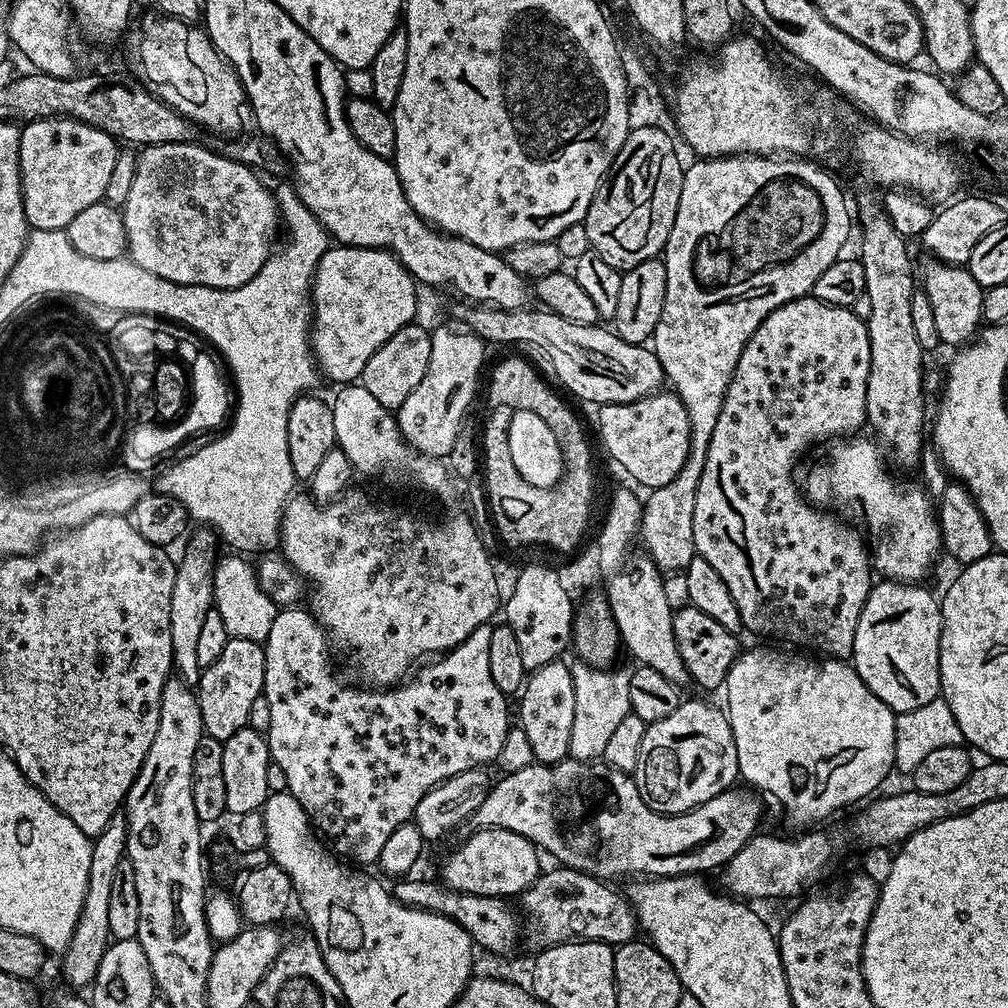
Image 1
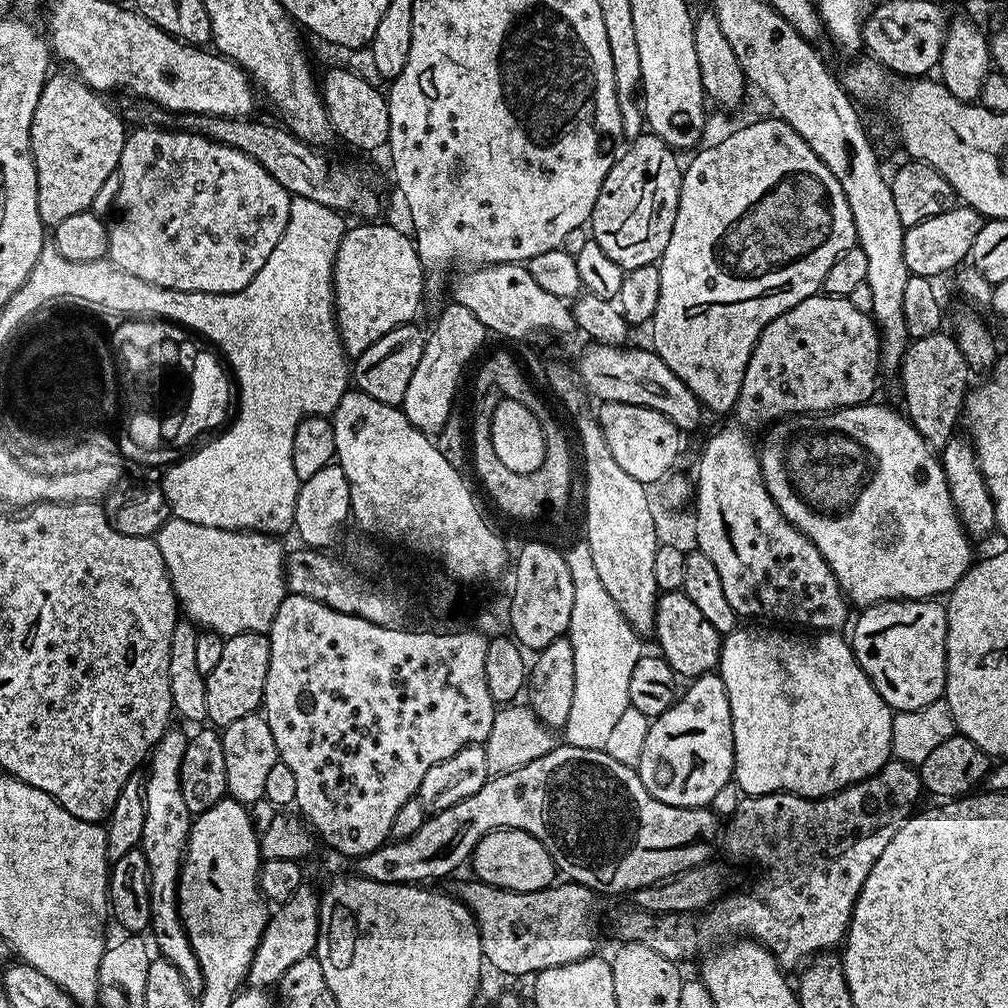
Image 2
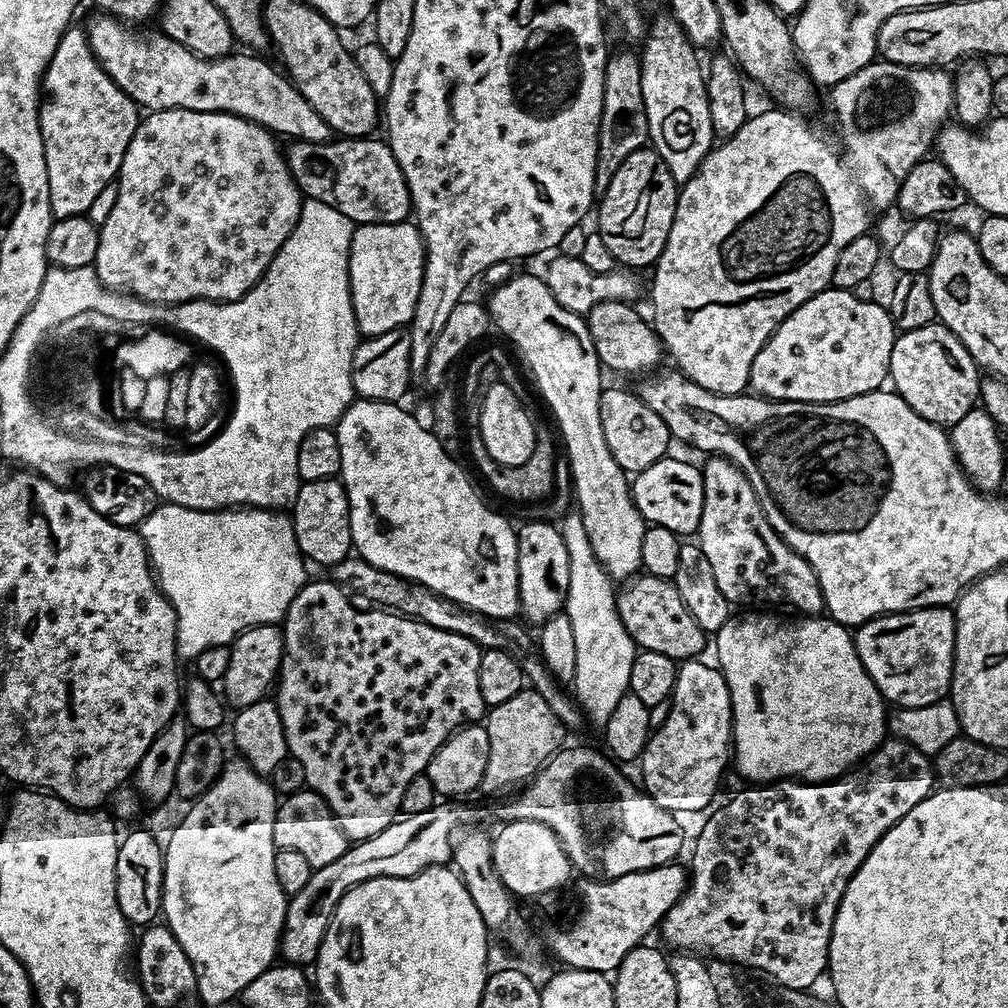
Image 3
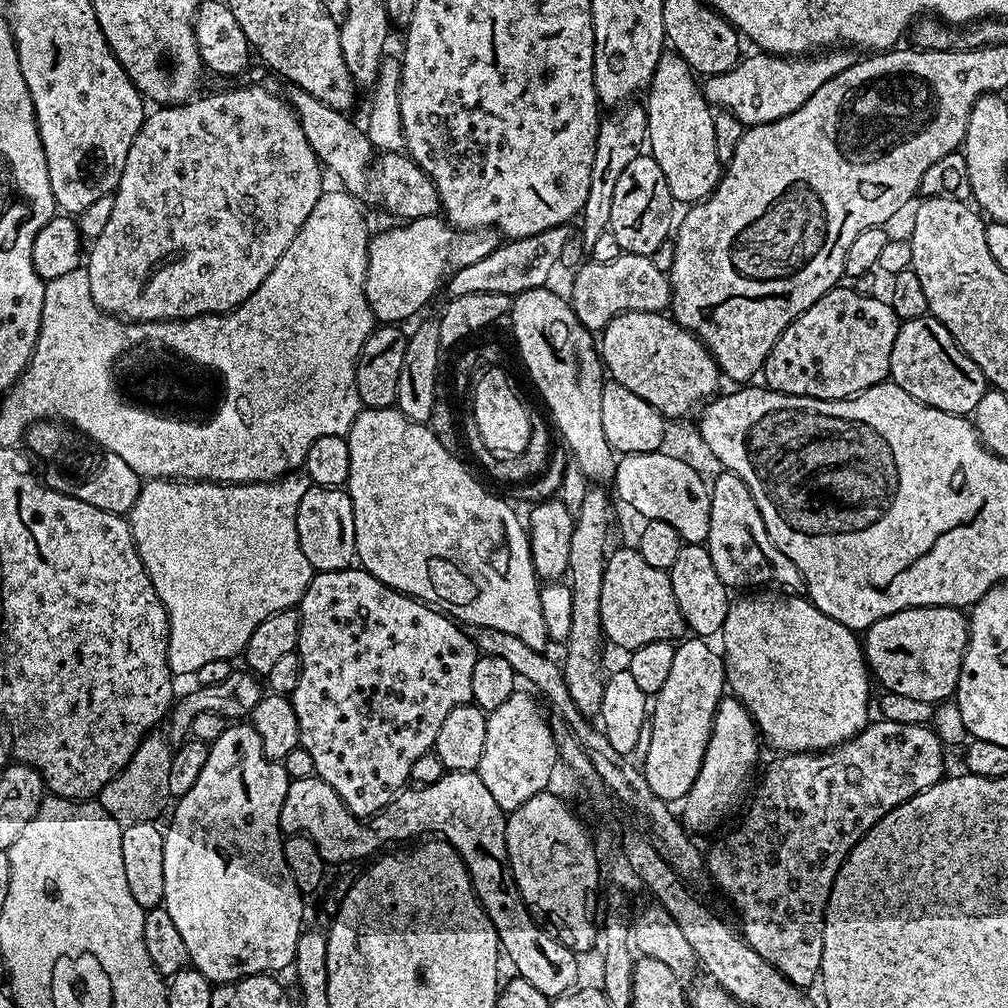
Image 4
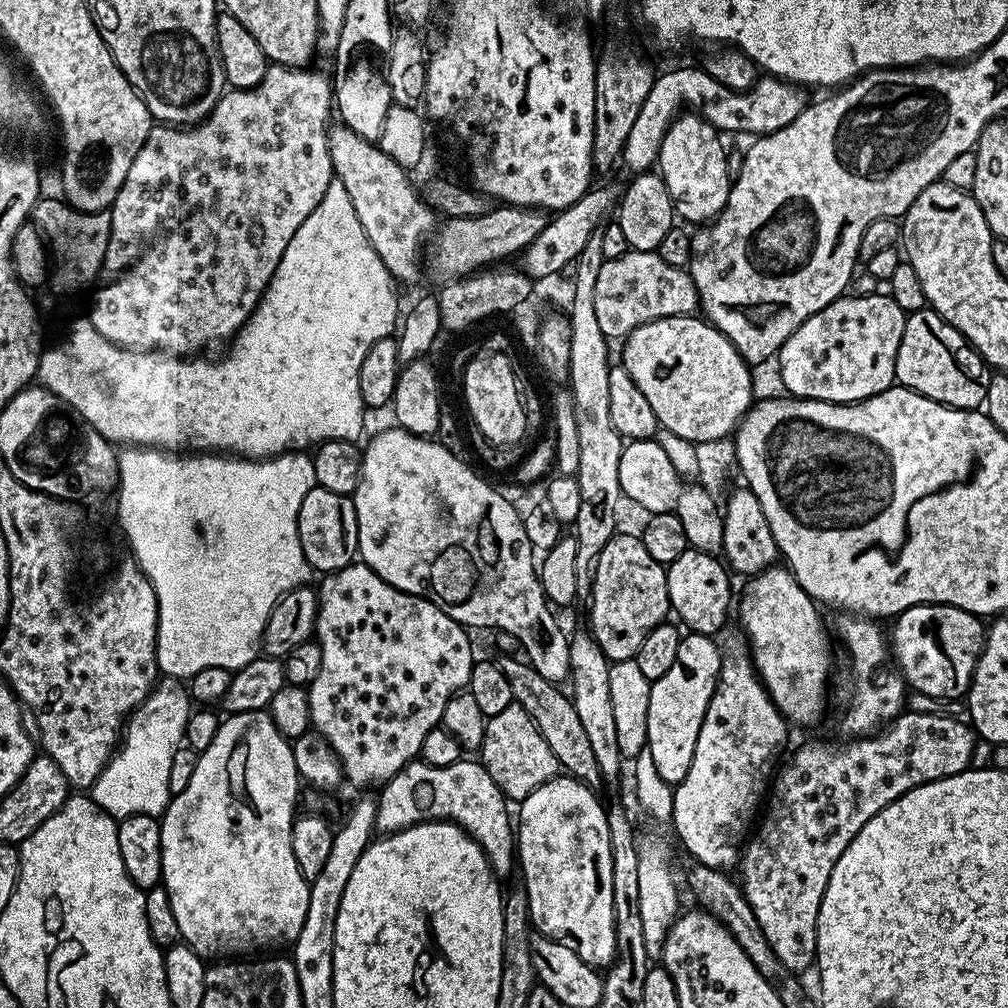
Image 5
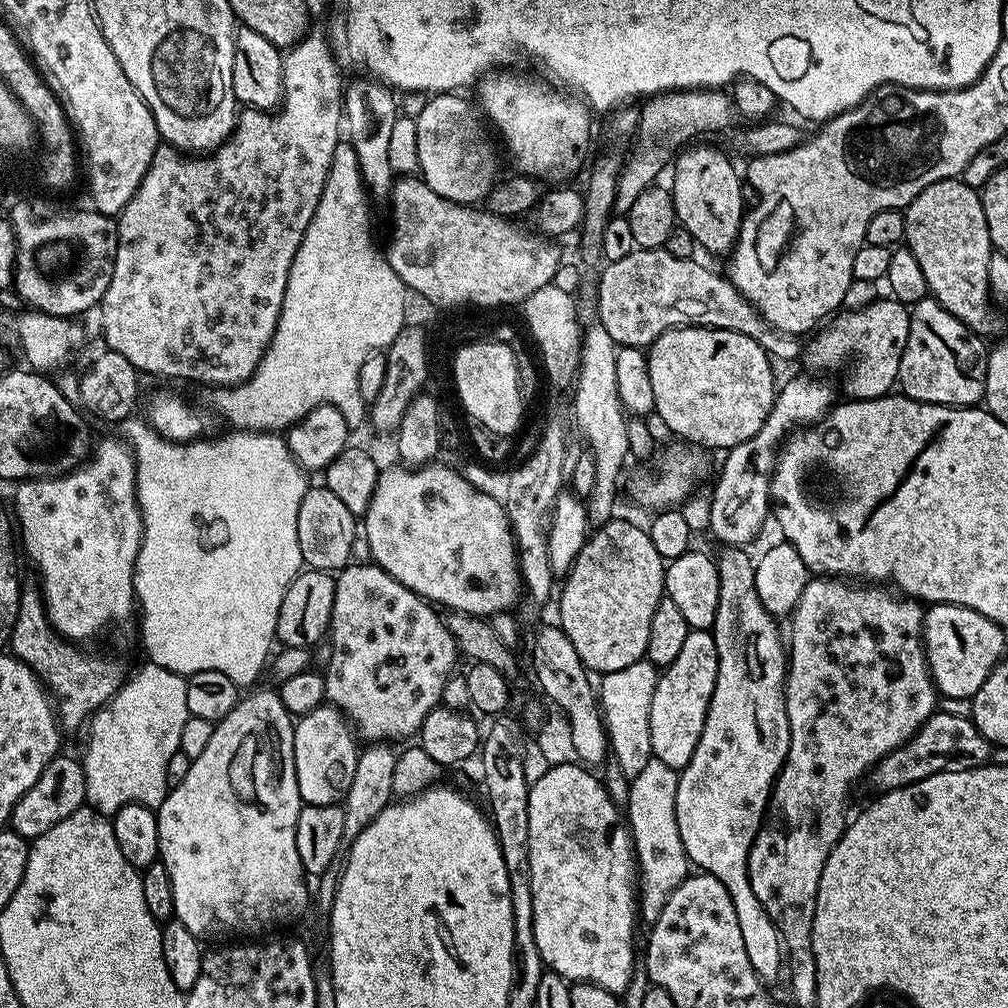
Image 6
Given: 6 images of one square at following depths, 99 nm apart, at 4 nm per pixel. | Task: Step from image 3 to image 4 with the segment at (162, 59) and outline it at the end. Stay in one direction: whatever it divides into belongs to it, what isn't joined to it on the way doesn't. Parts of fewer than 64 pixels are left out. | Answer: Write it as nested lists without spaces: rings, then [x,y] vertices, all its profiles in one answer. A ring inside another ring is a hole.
[[[289,87],[287,91],[286,99],[300,119],[302,134],[306,134],[306,140],[310,142],[310,148],[320,159],[321,165],[329,173],[332,171],[334,175],[340,176],[344,183],[341,184],[343,191],[357,198],[363,197],[368,184],[370,188],[370,173],[374,168],[374,147],[365,129],[359,123],[356,125],[351,115],[326,106],[326,102],[318,102],[318,98],[314,98],[314,94],[306,94],[306,90]]]

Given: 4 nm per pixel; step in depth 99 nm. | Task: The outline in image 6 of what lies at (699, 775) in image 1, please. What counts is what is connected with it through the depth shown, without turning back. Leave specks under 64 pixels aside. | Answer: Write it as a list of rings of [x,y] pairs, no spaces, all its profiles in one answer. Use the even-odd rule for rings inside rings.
[[[689,631],[678,658],[674,658],[672,665],[659,673],[654,690],[654,702],[650,702],[650,742],[655,759],[666,762],[666,766],[677,770],[683,770],[687,766],[694,754],[694,746],[698,746],[698,738],[702,738],[702,726],[706,722],[706,714],[717,678],[718,650],[711,631]]]

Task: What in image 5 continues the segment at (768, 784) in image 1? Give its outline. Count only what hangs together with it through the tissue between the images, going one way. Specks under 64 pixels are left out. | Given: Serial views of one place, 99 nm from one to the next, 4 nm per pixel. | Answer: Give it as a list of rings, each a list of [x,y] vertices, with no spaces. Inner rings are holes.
[[[784,566],[757,572],[745,584],[744,593],[738,596],[739,627],[748,637],[756,675],[785,720],[793,725],[818,723],[824,716],[824,683],[832,668],[832,644],[834,648],[833,637],[830,632],[828,637],[820,617],[821,609]]]

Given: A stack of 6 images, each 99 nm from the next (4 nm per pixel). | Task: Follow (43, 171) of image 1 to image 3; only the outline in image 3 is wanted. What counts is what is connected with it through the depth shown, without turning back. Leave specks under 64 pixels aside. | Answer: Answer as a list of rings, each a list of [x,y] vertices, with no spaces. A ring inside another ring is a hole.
[[[69,26],[62,34],[42,81],[40,129],[46,154],[46,178],[50,182],[50,206],[57,220],[87,214],[94,198],[102,194],[102,186],[113,183],[119,177],[126,146],[130,146],[130,138],[134,138],[134,130],[142,119],[141,109],[96,61],[88,45],[87,31],[76,27]]]

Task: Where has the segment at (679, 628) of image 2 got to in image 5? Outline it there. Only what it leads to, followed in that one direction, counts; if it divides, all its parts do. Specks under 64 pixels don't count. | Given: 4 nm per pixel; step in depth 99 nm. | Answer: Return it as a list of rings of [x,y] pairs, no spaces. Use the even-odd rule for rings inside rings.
[[[617,534],[602,546],[602,554],[596,559],[596,569],[592,572],[592,601],[588,604],[588,624],[592,637],[606,654],[610,662],[618,660],[631,660],[638,654],[642,642],[646,642],[646,634],[665,623],[670,616],[668,602],[668,574],[665,565],[659,564],[650,556],[643,546],[639,535],[623,536]]]

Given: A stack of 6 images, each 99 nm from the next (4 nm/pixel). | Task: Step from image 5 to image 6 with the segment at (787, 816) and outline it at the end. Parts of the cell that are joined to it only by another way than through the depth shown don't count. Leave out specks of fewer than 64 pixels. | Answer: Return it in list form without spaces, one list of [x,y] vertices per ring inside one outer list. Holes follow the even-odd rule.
[[[937,710],[930,719],[910,737],[905,744],[895,748],[886,758],[873,766],[870,781],[881,793],[904,788],[922,778],[930,778],[939,772],[957,772],[971,768],[983,768],[993,759],[994,746],[981,734],[967,715]]]

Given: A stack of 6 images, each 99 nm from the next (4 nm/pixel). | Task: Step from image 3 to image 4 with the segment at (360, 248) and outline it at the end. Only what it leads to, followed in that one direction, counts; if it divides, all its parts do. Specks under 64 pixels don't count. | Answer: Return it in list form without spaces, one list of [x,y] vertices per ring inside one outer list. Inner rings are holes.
[[[439,215],[400,222],[397,228],[388,228],[371,237],[368,242],[368,261],[366,262],[366,302],[370,306],[373,317],[381,325],[396,326],[400,320],[408,320],[415,312],[420,312],[432,300],[436,291],[441,291],[446,277],[462,266],[470,266],[470,262],[478,262],[478,258],[486,258],[502,242],[502,237],[495,230],[461,230],[452,227],[447,219]]]

